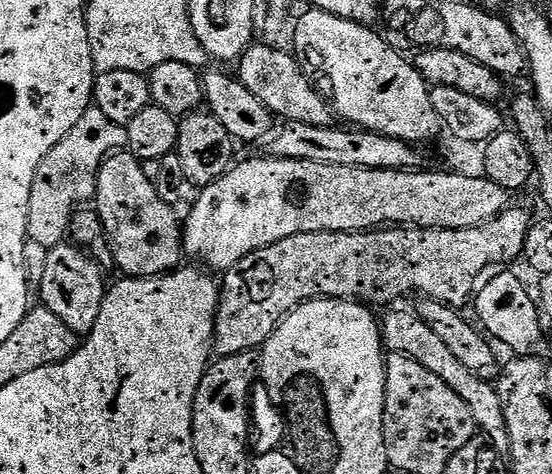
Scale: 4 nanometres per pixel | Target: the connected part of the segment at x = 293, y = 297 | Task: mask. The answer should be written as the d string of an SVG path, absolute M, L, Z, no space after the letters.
M513 205L491 221L473 228L380 227L374 231L354 233L298 233L289 239L281 239L261 251L253 251L253 255L245 255L241 263L222 274L219 310L215 316L214 352L219 357L228 357L258 350L287 314L316 297L339 297L343 301L358 301L371 307L387 307L398 302L395 301L398 297L420 293L420 298L440 301L452 309L462 310L463 304L472 300L481 278L488 272L487 268L504 266L501 264L519 259L524 254L530 226L528 213Z

